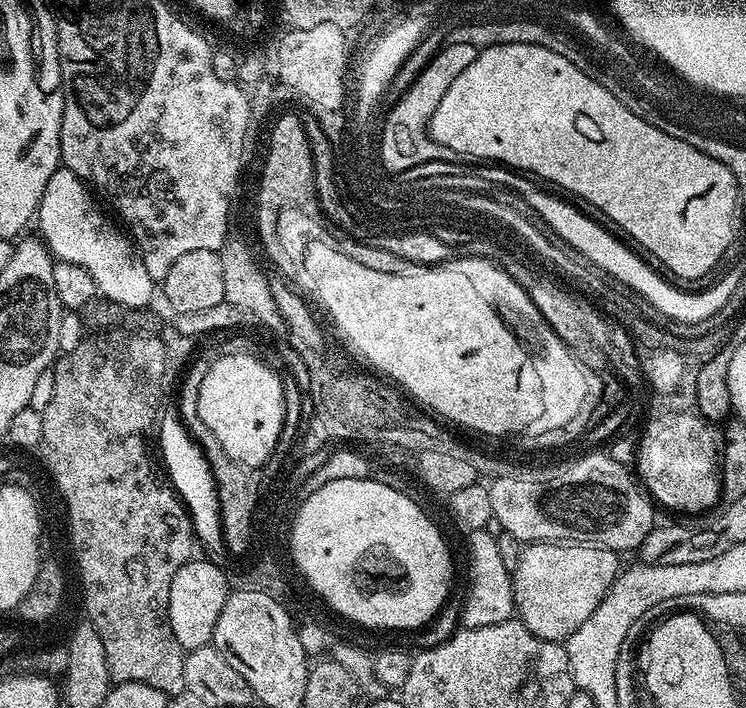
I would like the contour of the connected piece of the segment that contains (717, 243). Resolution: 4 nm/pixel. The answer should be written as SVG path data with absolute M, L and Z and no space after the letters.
M499 44L477 51L474 62L454 78L438 102L430 131L434 140L461 157L477 156L480 162L496 160L492 162L524 174L533 172L581 196L605 216L605 221L613 220L629 241L637 240L653 261L661 260L673 277L690 272L692 282L692 272L704 272L704 264L712 264L715 256L721 256L722 242L728 241L730 177L722 172L720 162L638 118L606 86L546 46Z

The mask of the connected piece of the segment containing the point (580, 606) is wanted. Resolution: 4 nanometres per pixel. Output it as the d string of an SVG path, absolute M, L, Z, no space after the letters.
M532 542L521 551L518 566L511 569L512 589L514 590L514 602L516 603L515 615L520 623L526 626L526 630L530 630L538 638L543 640L555 640L557 642L567 641L570 634L574 634L574 630L578 630L578 626L582 626L582 622L586 622L586 618L590 618L590 614L594 614L594 610L598 610L598 602L602 602L602 598L606 598L606 594L610 590L610 586L616 581L617 576L622 571L621 557L613 552L611 548L602 548L598 544L578 544L575 542Z

